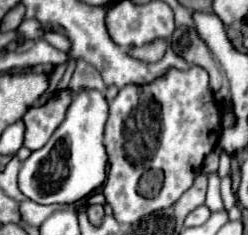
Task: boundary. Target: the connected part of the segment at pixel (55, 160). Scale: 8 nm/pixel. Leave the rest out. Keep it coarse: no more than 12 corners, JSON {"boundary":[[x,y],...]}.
{"boundary":[[73,96],[65,120],[21,166],[39,204],[75,204],[103,186],[107,100]]}

